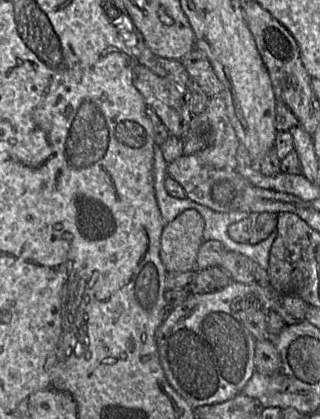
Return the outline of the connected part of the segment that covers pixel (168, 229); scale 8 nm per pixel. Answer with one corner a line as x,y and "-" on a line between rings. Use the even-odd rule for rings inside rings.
192,209
183,211
164,225
160,238
160,258
167,272
197,271
198,250
204,241
204,220

